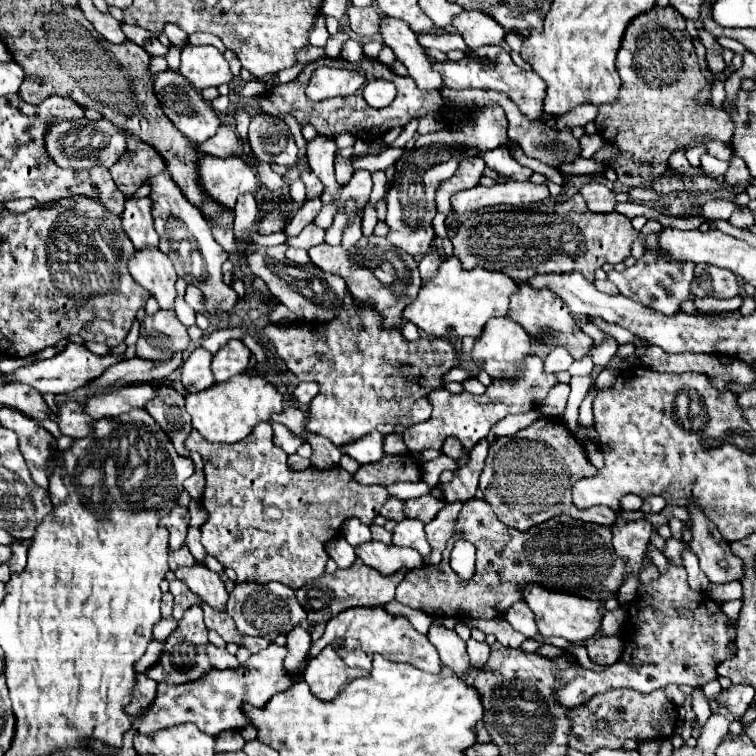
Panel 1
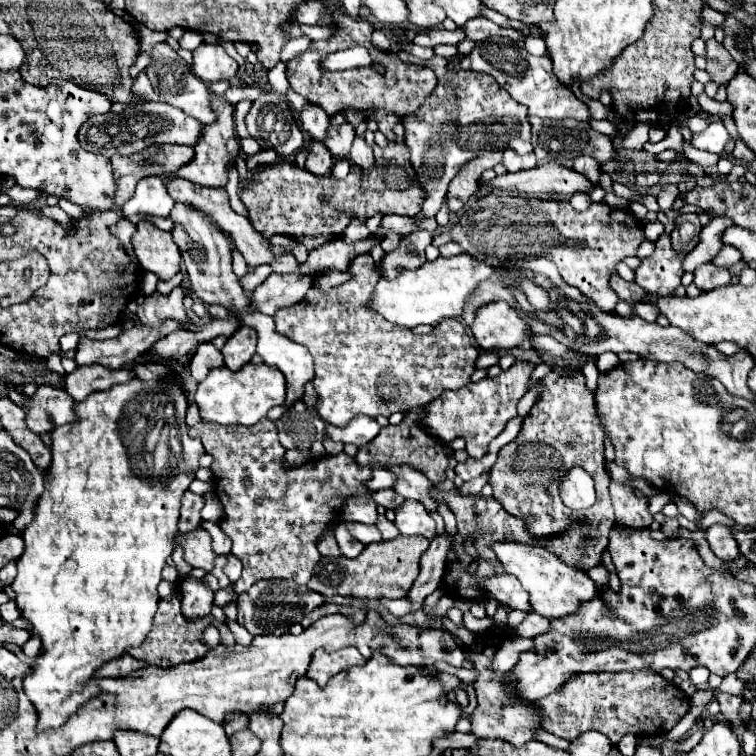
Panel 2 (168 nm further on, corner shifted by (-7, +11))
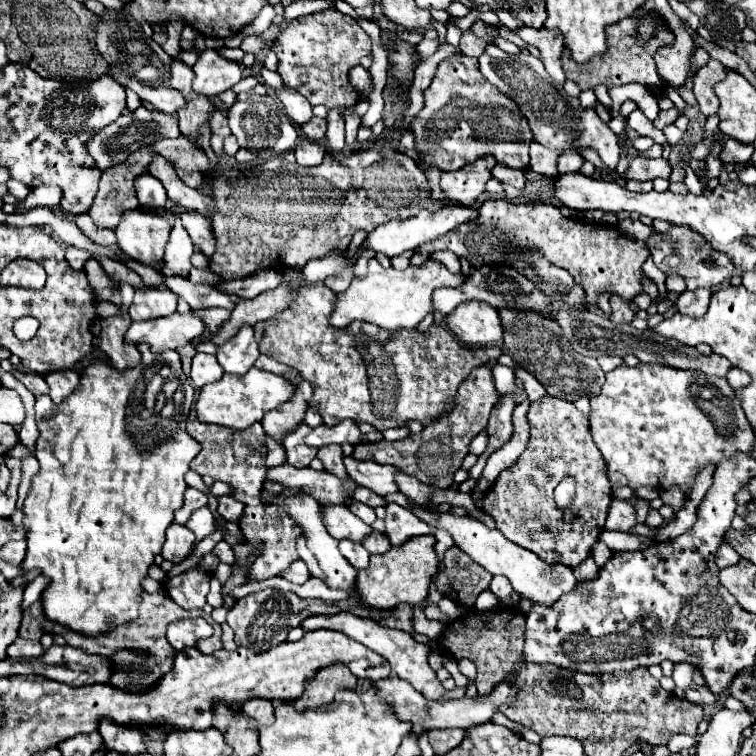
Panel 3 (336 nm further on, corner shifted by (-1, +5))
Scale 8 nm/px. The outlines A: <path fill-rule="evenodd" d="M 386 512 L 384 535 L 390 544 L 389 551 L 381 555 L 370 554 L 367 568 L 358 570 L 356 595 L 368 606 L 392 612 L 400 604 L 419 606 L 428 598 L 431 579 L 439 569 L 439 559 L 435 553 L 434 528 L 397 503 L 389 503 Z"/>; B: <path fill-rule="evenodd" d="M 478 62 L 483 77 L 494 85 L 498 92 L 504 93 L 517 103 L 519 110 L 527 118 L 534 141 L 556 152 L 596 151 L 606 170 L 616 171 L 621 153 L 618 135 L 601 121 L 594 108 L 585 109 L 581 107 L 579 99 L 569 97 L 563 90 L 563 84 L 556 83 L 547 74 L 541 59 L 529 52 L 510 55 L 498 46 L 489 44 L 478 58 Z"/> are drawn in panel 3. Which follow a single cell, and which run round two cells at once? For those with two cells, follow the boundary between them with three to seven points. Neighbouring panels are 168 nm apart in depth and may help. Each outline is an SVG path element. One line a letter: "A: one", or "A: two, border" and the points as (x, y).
A: two, border (432, 533), (417, 534), (400, 544), (390, 546)
B: one

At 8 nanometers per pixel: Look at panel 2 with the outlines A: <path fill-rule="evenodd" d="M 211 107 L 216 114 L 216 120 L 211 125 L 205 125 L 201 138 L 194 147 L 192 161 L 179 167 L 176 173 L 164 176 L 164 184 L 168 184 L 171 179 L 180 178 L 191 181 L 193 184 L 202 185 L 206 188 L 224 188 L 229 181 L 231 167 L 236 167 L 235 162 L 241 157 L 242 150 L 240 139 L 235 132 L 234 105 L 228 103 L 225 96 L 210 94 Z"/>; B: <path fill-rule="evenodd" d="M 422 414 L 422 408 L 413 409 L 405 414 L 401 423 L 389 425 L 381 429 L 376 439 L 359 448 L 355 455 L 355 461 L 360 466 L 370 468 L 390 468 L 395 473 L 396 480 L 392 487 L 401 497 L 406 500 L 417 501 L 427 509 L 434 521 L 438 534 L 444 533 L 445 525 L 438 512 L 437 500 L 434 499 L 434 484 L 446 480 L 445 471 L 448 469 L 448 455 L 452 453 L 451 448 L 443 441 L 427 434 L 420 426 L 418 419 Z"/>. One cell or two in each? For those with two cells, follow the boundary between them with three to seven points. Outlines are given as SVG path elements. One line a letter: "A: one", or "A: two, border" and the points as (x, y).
A: one
B: two, border (390, 468), (393, 465), (408, 464), (418, 470), (433, 484)

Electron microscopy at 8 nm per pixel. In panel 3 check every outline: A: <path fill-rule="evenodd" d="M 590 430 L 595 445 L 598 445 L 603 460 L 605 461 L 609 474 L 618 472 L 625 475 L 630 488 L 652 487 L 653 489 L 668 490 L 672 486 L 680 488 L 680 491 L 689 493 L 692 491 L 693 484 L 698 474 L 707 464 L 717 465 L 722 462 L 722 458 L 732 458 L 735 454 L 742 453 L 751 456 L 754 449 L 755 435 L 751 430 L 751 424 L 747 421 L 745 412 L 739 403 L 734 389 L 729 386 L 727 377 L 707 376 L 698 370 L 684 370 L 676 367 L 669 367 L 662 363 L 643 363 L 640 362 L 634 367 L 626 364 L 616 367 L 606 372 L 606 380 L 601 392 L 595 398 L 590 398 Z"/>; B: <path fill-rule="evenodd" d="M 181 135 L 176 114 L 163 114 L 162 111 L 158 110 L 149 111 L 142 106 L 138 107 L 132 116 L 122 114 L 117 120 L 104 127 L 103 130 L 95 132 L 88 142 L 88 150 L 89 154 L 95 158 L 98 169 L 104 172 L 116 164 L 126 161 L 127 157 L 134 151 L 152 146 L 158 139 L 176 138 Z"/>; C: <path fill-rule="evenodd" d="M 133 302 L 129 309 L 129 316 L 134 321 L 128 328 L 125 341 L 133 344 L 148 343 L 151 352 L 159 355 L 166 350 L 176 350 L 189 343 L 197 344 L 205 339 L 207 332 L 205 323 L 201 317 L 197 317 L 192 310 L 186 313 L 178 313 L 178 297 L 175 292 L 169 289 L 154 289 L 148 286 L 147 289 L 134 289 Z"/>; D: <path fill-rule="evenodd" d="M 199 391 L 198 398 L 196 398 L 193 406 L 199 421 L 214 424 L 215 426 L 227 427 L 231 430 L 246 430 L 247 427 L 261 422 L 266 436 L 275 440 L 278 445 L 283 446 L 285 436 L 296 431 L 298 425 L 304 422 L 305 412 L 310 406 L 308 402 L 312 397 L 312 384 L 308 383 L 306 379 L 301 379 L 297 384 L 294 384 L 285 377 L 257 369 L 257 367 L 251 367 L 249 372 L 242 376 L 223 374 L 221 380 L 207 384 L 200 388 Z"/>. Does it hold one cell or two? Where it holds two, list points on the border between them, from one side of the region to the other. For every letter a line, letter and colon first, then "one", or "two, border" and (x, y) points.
A: one
B: one
C: two, border (175, 312), (162, 317), (134, 322)
D: two, border (296, 384), (291, 397), (270, 410), (261, 421)

